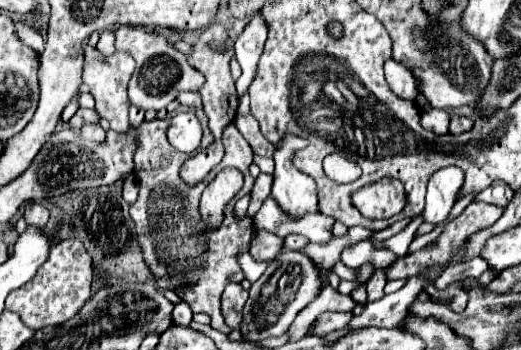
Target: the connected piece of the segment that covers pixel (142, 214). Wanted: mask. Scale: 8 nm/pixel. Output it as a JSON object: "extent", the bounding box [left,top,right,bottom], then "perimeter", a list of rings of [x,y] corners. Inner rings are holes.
{"extent":[130,118,254,334],"perimeter":[[[154,118],[152,122],[144,122],[136,128],[138,148],[134,152],[134,174],[140,184],[140,194],[138,200],[130,206],[130,216],[136,224],[138,244],[142,248],[146,266],[156,278],[156,284],[166,284],[166,288],[174,290],[180,300],[184,300],[192,308],[192,312],[208,314],[212,318],[212,328],[218,328],[218,332],[222,334],[230,334],[232,328],[226,326],[220,314],[220,296],[228,282],[240,284],[244,280],[244,272],[238,264],[238,254],[250,250],[250,240],[254,236],[254,222],[250,218],[236,222],[236,218],[230,214],[230,204],[252,190],[254,180],[248,174],[248,166],[252,164],[254,152],[250,152],[250,146],[240,136],[238,128],[230,124],[222,136],[226,150],[222,162],[200,184],[188,186],[178,178],[178,174],[180,166],[188,158],[192,158],[192,154],[182,154],[170,146],[170,142],[166,140],[168,124],[170,118]],[[226,166],[234,166],[244,174],[244,186],[224,208],[224,220],[220,222],[220,226],[212,230],[200,216],[200,194],[208,186],[208,182],[212,182],[214,176]]]}

